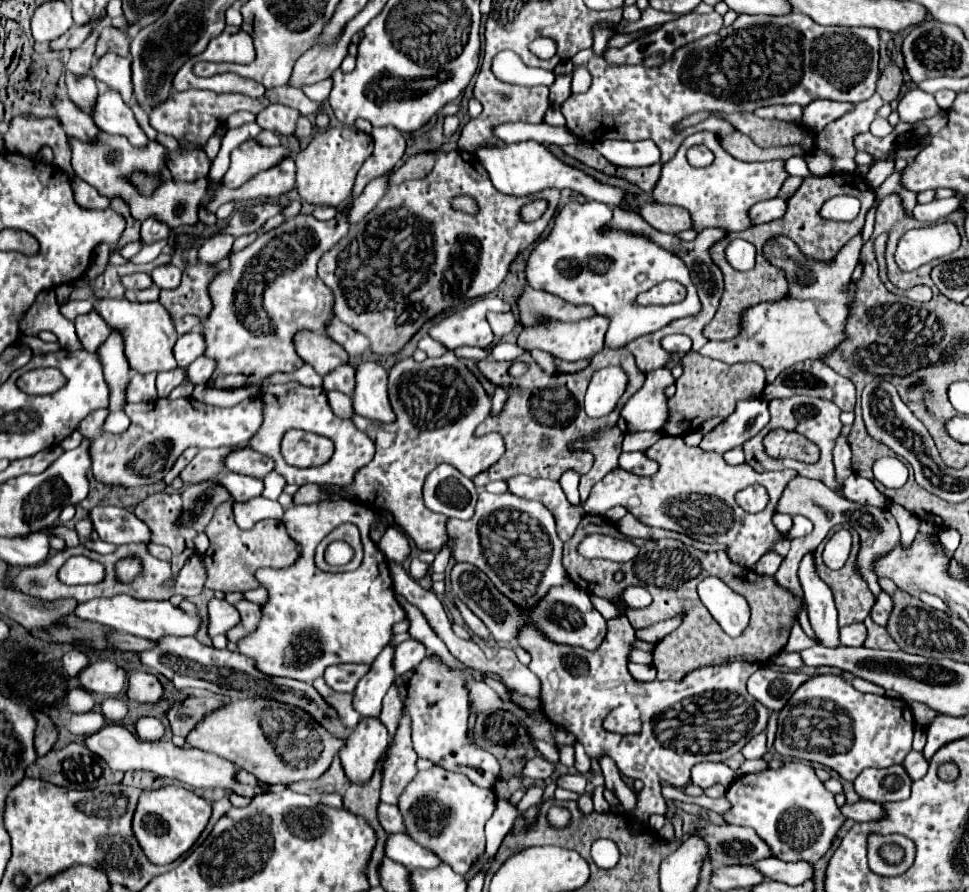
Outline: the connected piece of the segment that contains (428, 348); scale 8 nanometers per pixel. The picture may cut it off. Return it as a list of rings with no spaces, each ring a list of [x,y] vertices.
[[[431,336],[421,338],[419,344],[417,344],[417,348],[423,350],[427,356],[441,356],[443,352],[447,352],[447,348],[443,348],[443,346],[441,346],[437,340],[433,340]]]

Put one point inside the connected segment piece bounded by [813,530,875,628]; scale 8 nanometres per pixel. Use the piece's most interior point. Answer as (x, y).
(853, 598)

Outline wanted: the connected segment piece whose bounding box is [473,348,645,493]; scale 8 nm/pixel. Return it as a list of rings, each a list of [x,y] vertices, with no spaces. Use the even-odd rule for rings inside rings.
[[[604,348],[592,358],[591,364],[585,370],[573,372],[573,374],[547,374],[531,358],[529,352],[523,354],[523,360],[529,364],[529,372],[523,378],[511,378],[507,374],[509,362],[495,362],[495,360],[477,362],[477,368],[481,370],[481,374],[491,384],[495,384],[499,388],[505,388],[507,394],[509,394],[501,414],[497,414],[497,416],[489,414],[489,418],[477,428],[477,434],[485,434],[485,432],[495,430],[507,442],[507,452],[503,454],[503,458],[497,464],[493,464],[489,470],[474,477],[473,482],[478,493],[491,480],[507,480],[507,478],[517,476],[517,474],[527,474],[527,476],[533,476],[533,478],[559,480],[567,470],[573,470],[579,476],[585,476],[589,472],[591,464],[593,464],[591,454],[587,454],[587,452],[585,452],[585,456],[583,454],[573,454],[573,452],[567,450],[567,442],[571,442],[579,436],[585,436],[589,432],[595,432],[601,426],[616,425],[623,404],[626,404],[629,396],[633,396],[645,382],[643,372],[635,366],[635,356],[627,350],[623,350],[623,348]],[[607,366],[619,366],[619,368],[625,370],[627,390],[625,390],[625,394],[621,396],[617,406],[610,414],[600,420],[593,420],[583,410],[585,390],[589,386],[589,380],[593,376],[593,372]],[[545,394],[567,394],[567,398],[565,400],[549,400],[549,398],[545,398]],[[543,440],[547,440],[549,444],[543,446]]]

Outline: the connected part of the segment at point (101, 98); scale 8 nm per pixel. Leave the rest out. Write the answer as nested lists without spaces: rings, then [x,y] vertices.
[[[105,88],[99,92],[95,106],[91,108],[91,118],[99,130],[127,136],[131,144],[143,146],[147,142],[147,136],[139,128],[131,108],[123,102],[119,92],[113,92],[111,88]]]

